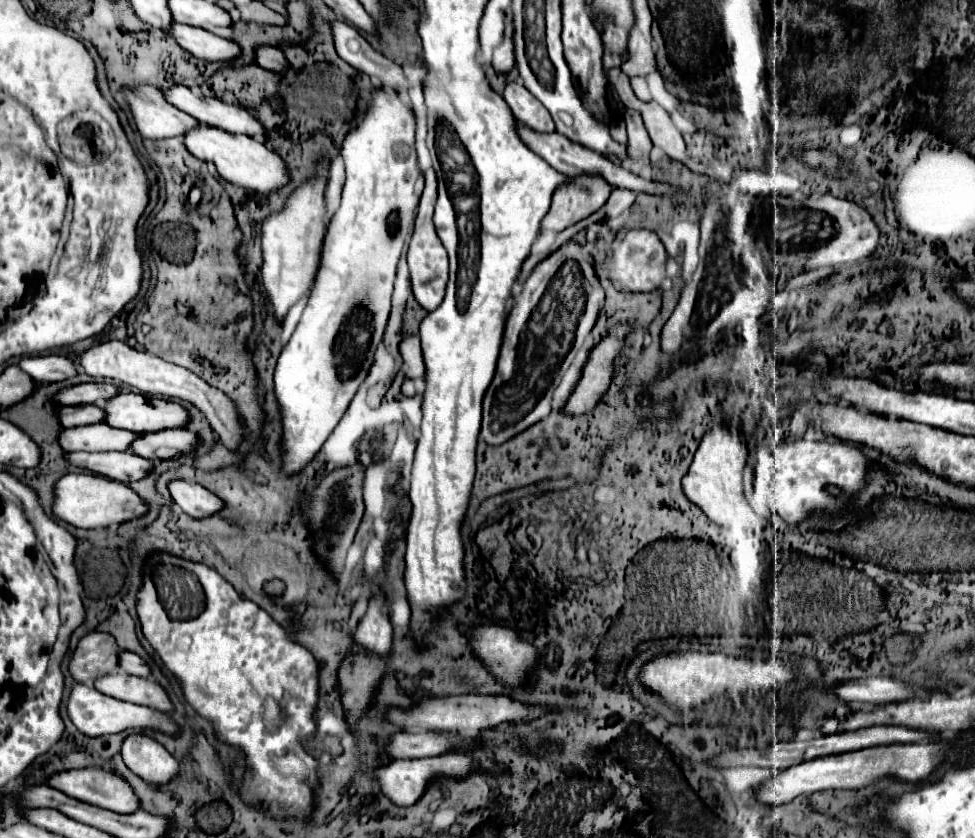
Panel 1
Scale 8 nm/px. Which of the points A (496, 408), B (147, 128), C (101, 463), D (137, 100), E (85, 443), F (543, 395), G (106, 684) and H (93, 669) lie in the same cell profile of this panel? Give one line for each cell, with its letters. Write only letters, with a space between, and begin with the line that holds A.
A F
B D
C
E
G
H

